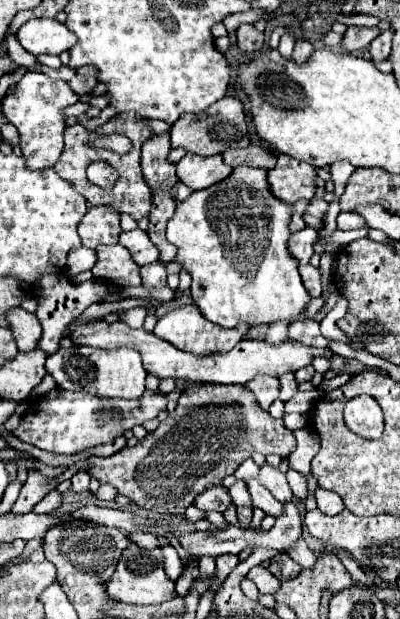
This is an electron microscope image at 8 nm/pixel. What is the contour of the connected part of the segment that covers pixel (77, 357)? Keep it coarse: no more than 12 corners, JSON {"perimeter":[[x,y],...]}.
{"perimeter":[[73,346],[47,358],[63,390],[143,396],[147,376],[131,348]]}

